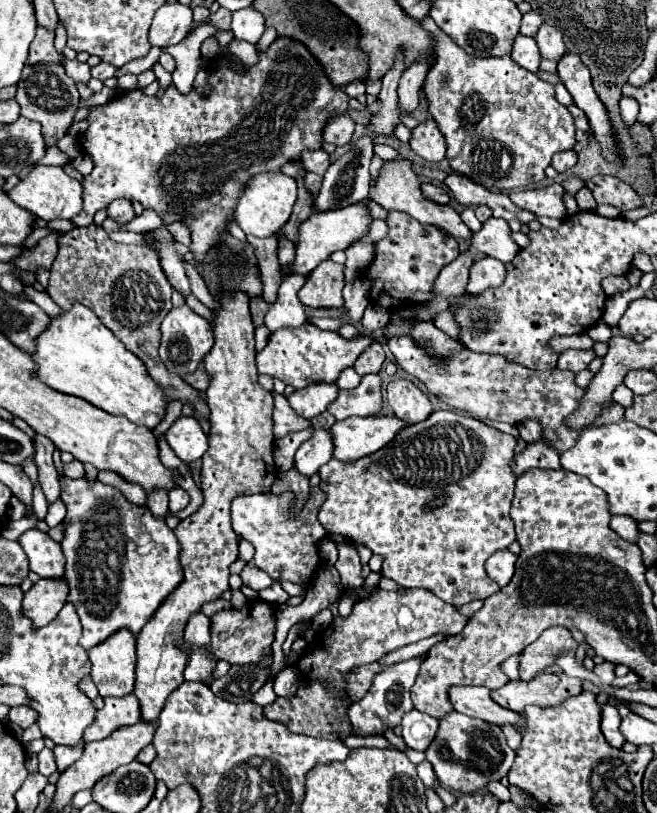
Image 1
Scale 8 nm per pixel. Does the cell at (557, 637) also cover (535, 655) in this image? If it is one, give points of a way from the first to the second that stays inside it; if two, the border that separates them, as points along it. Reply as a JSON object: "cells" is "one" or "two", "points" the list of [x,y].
{"cells":"one","points":[[534,654]]}

